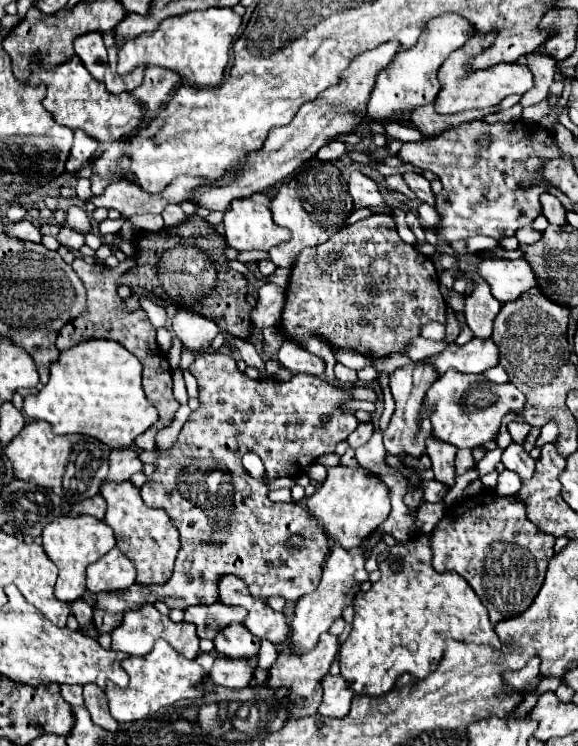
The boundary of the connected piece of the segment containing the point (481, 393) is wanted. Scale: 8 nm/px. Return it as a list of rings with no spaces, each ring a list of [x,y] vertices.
[[[447,371],[443,379],[435,381],[427,391],[425,405],[433,409],[433,435],[437,439],[455,445],[457,449],[473,449],[483,445],[485,441],[497,439],[501,419],[511,409],[523,409],[525,395],[517,387],[511,387],[511,383],[497,385],[485,375],[463,375],[459,371]]]

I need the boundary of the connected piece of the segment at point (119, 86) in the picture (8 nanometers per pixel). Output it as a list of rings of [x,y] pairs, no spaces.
[[[107,68],[105,73],[104,84],[109,93],[121,93],[125,89],[125,83],[122,77],[112,74],[109,68]]]

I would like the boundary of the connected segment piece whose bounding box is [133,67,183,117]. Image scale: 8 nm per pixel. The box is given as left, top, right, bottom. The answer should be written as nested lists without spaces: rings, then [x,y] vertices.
[[[147,67],[143,83],[133,89],[133,95],[145,103],[147,117],[153,117],[179,83],[183,81],[179,75],[175,75],[175,71],[163,71],[163,67]]]

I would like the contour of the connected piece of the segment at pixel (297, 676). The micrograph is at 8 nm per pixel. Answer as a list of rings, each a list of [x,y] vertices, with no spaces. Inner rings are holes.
[[[323,633],[317,641],[317,645],[303,653],[303,655],[293,654],[290,646],[286,646],[279,652],[277,661],[269,669],[269,677],[267,685],[273,688],[286,687],[291,691],[289,697],[289,711],[291,711],[291,719],[299,719],[299,717],[307,717],[307,715],[315,715],[323,689],[321,689],[321,679],[323,675],[329,673],[331,663],[335,661],[335,655],[339,651],[339,639],[331,633]]]

